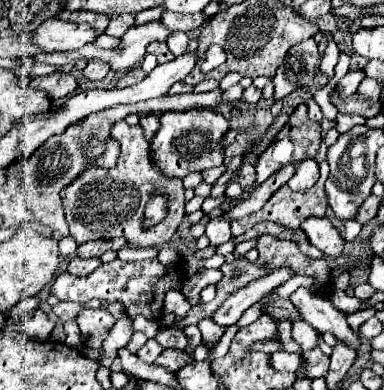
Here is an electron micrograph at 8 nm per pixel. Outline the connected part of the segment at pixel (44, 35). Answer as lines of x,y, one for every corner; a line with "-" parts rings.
51,17
43,21
33,31
33,43
43,53
55,53
55,51
75,51
87,45
97,37
95,29
87,25
75,25
71,21
63,21
59,17

